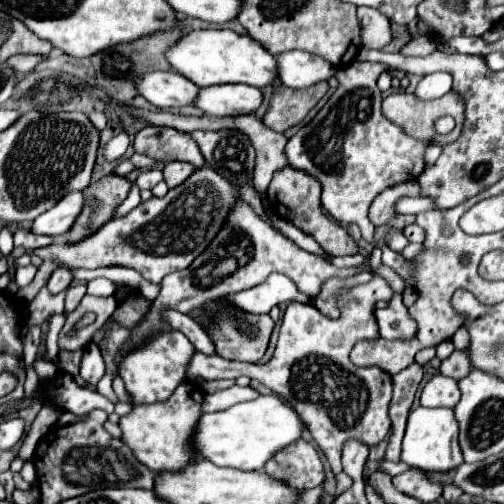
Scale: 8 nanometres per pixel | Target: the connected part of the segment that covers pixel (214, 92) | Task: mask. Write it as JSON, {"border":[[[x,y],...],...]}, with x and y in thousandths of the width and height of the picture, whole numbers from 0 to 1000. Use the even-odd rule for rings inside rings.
{"border":[[[429,167],[393,179],[381,210],[417,230],[500,226],[520,206],[520,183],[488,167]]]}

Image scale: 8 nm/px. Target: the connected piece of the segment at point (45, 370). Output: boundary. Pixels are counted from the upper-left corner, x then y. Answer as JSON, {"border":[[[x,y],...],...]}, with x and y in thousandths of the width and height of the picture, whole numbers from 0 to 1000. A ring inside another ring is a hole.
{"border":[[[87,714],[69,716],[65,728],[77,750],[89,756],[103,754],[115,734],[107,718],[91,718]]]}

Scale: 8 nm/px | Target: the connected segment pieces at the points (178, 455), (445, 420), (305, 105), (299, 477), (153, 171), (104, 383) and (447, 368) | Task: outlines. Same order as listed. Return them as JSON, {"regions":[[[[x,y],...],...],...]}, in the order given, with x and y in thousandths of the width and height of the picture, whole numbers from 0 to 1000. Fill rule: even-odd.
{"regions":[[[[365,754],[345,782],[325,798],[306,802],[274,802],[262,806],[262,813],[238,829],[234,845],[242,853],[242,877],[258,885],[262,901],[306,933],[353,933],[369,909],[381,909],[377,901],[377,853],[385,853],[385,837],[393,837],[401,813],[401,774],[389,758]]],[[[829,806],[813,817],[806,861],[798,877],[798,917],[817,929],[837,929],[849,937],[893,937],[909,929],[917,913],[913,885],[893,885],[897,873],[909,869],[909,837],[893,810],[841,810]]],[[[631,163],[627,171],[611,171],[603,179],[583,179],[563,167],[544,171],[544,183],[536,190],[536,210],[524,230],[524,246],[556,262],[595,246],[603,230],[647,187],[647,179],[651,179],[647,163]]],[[[599,869],[548,897],[528,917],[524,937],[583,972],[611,972],[643,956],[643,925],[635,905],[623,885]]],[[[298,333],[298,337],[278,341],[278,349],[274,349],[274,369],[278,369],[278,377],[286,377],[286,373],[306,373],[317,357],[321,357],[321,337],[317,337],[317,333]]],[[[226,738],[226,742],[206,742],[206,750],[194,758],[194,778],[198,782],[206,782],[210,790],[218,790],[222,798],[226,798],[226,774],[222,774],[222,754],[230,750],[230,742],[234,738]]],[[[925,694],[897,698],[885,714],[877,714],[873,742],[881,742],[881,746],[893,746],[901,754],[917,754],[929,738],[933,738],[933,714],[925,710]]]]}

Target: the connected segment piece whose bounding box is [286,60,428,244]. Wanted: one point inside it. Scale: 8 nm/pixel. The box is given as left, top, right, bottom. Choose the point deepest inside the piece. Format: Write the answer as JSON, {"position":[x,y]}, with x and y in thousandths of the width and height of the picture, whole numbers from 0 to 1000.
{"position":[702,331]}

